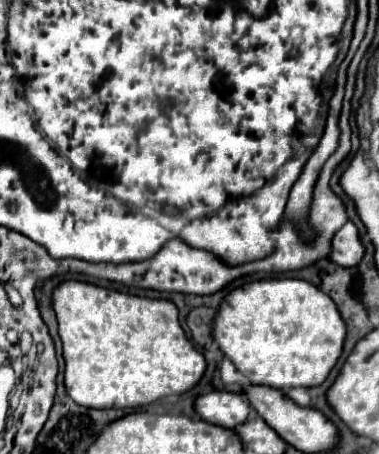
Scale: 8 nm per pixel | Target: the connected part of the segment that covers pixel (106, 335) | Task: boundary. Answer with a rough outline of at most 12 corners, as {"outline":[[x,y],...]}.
{"outline":[[68,279],[64,387],[134,409],[206,371],[178,309]]}

